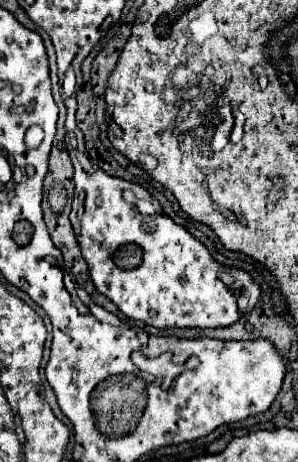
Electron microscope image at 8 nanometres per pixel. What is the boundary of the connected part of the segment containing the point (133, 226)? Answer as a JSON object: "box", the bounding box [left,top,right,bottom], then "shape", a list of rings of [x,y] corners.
{"box":[65,112,241,328],"shape":[[[75,112],[67,114],[67,122],[65,122],[65,144],[71,156],[71,162],[75,166],[75,186],[85,194],[83,198],[83,216],[81,218],[73,218],[73,228],[77,234],[77,242],[81,246],[81,254],[89,266],[91,272],[91,280],[95,284],[95,288],[107,296],[127,318],[131,320],[139,320],[145,322],[149,326],[155,328],[223,328],[223,326],[231,326],[237,320],[241,320],[241,308],[237,298],[241,296],[241,288],[229,288],[227,284],[223,284],[223,280],[219,278],[219,270],[221,264],[217,264],[211,256],[211,252],[199,242],[195,240],[183,226],[173,224],[173,220],[165,218],[163,212],[155,214],[155,212],[147,212],[143,214],[137,206],[137,202],[127,202],[123,192],[133,192],[135,200],[145,200],[145,202],[153,202],[153,196],[139,184],[123,180],[123,178],[115,178],[105,174],[101,168],[95,170],[93,174],[87,174],[79,160],[77,160],[77,152],[85,152],[85,144],[83,144],[83,134],[77,130],[75,126]]]}

